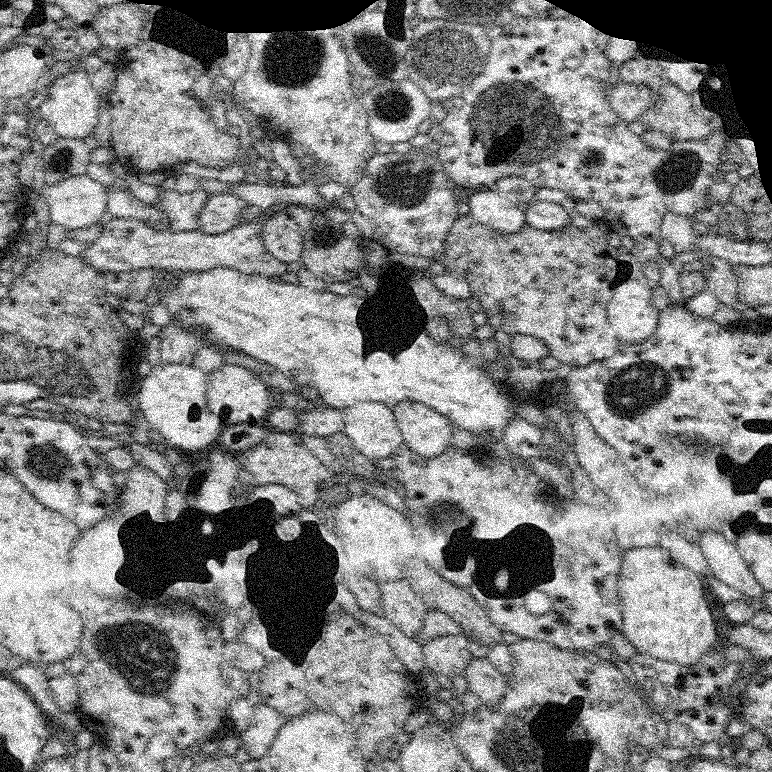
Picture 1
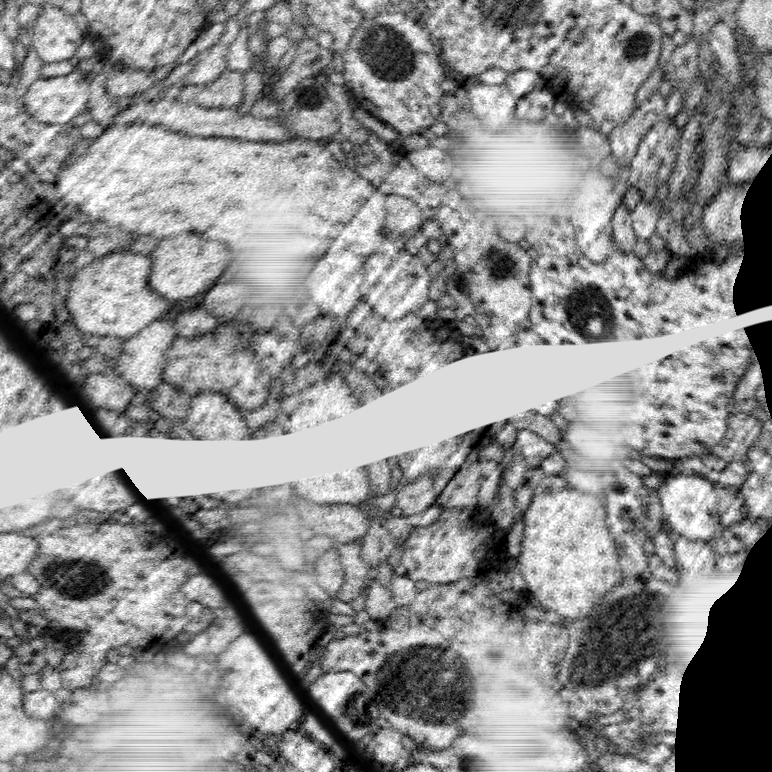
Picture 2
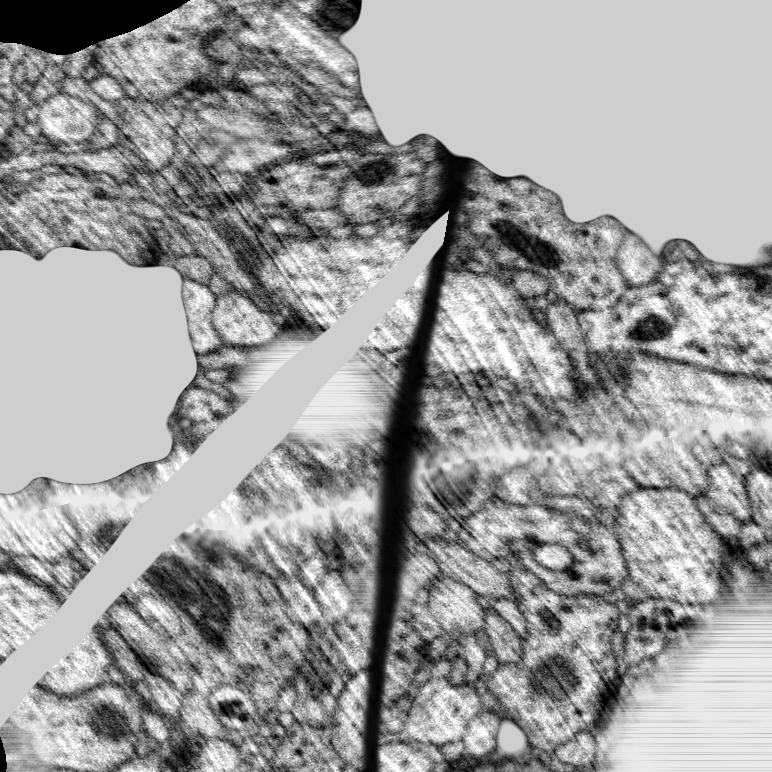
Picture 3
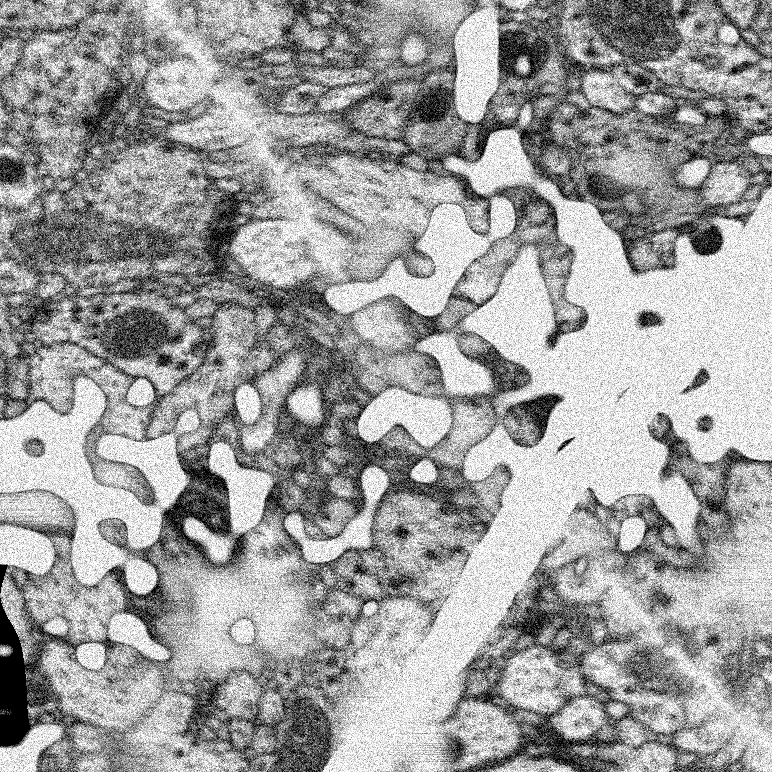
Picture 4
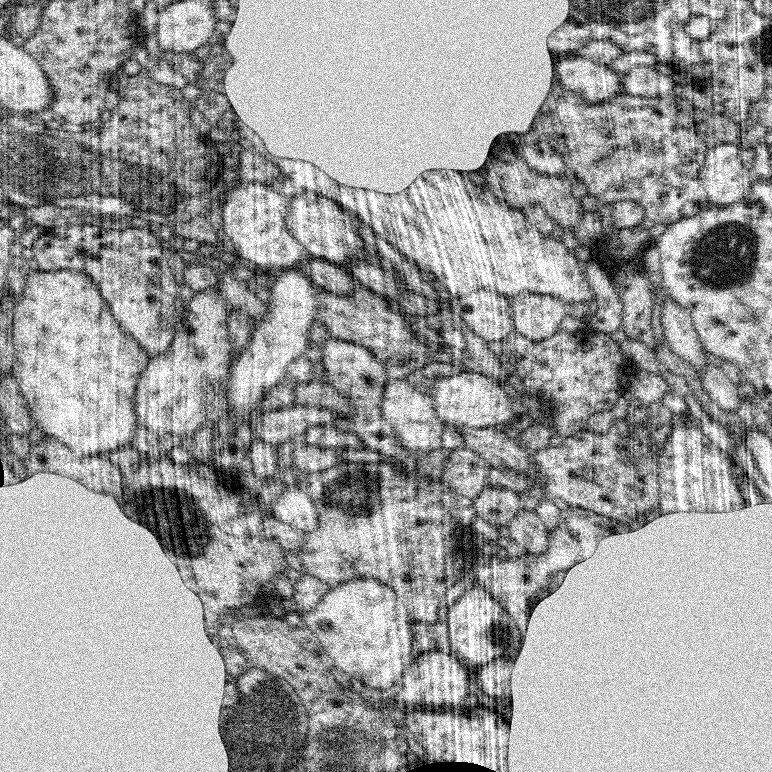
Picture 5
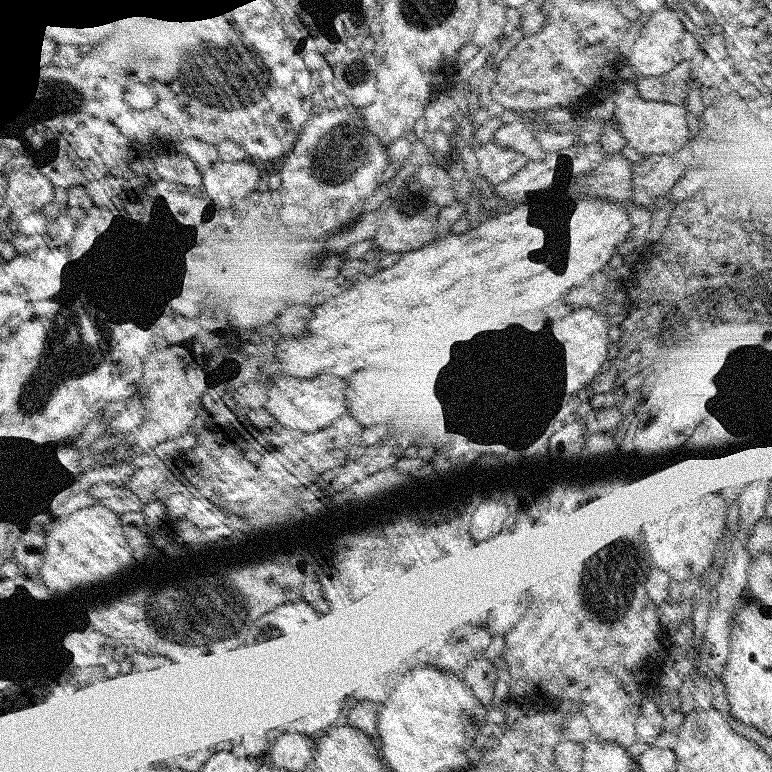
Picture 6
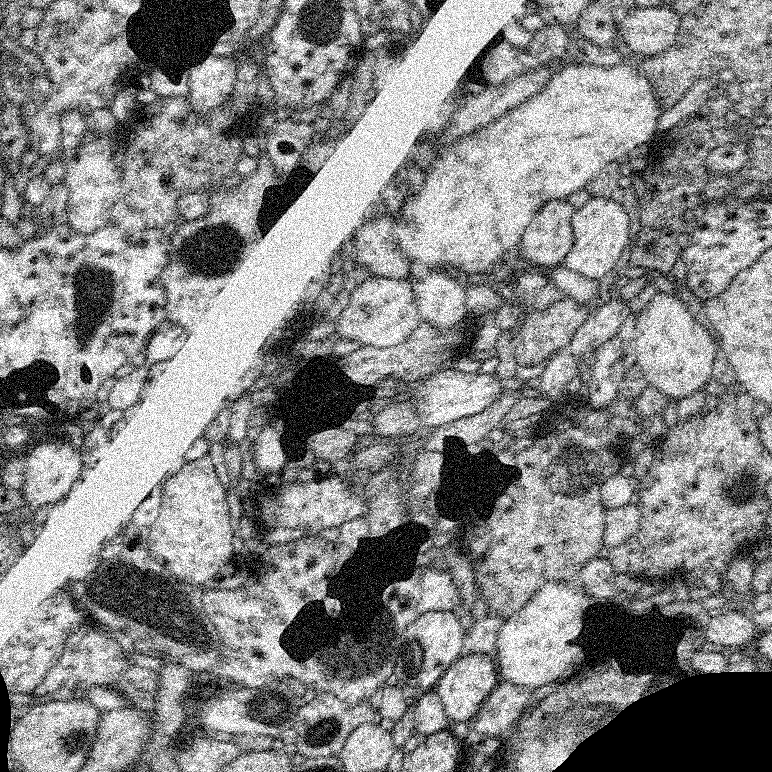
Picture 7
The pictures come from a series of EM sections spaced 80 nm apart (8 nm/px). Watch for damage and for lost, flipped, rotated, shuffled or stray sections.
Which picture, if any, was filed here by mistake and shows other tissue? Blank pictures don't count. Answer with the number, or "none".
none

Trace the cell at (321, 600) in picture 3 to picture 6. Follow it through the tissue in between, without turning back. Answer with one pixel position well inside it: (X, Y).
(488, 517)

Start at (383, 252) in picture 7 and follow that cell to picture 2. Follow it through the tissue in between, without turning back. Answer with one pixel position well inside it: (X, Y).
(404, 216)

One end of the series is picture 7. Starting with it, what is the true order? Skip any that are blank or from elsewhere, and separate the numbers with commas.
7, 2, 6, 5, 1, 4, 3

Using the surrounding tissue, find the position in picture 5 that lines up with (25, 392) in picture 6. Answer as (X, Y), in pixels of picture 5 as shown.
(766, 314)

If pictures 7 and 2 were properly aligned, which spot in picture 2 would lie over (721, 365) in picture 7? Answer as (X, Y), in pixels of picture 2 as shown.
(65, 498)

